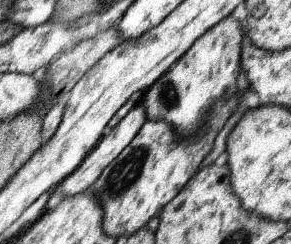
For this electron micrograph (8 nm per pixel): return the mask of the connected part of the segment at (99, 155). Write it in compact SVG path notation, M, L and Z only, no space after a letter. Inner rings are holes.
M142 103L134 105L134 107L106 134L101 137L101 140L96 144L96 147L92 149L90 153L84 158L84 161L80 164L80 167L76 168L74 173L71 173L68 177L65 177L56 188L50 189L50 196L55 191L61 192L62 197L76 195L82 193L82 191L92 187L95 179L124 151L125 147L130 145L130 142L144 125L147 119L147 113Z

